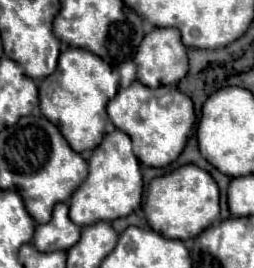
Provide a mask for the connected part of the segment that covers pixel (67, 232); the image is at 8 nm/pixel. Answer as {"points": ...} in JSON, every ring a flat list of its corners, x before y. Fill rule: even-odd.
{"points":[[56,204,52,220,48,224,38,224,32,244,40,252,68,250,80,240,80,226,72,224,68,216,68,204]]}

